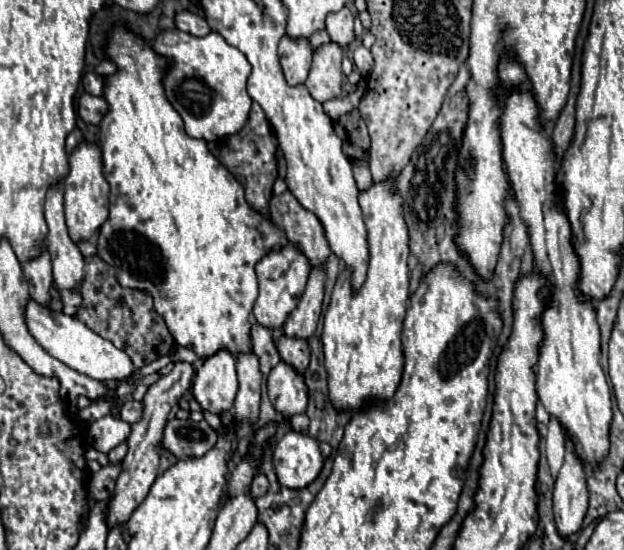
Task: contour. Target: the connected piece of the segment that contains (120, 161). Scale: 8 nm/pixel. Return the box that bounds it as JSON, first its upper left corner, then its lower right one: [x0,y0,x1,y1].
[97,27,289,361]

